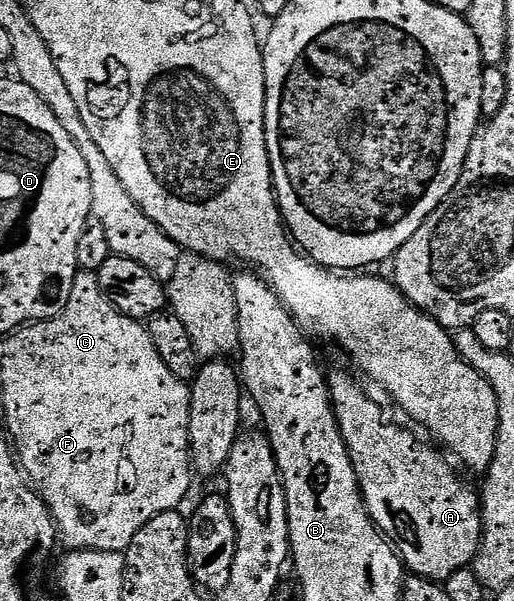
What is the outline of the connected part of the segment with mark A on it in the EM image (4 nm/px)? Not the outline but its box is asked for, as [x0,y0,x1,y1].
[326,372,482,583]

